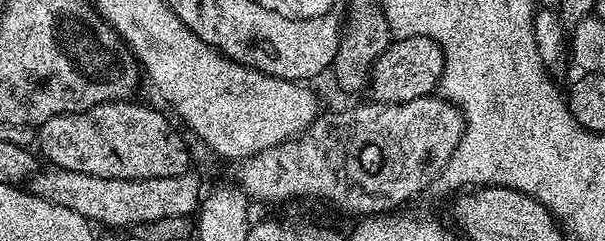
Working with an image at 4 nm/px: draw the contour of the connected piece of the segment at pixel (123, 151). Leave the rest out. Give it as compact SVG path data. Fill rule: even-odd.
M134 100L107 101L80 113L62 113L49 119L37 129L38 152L48 157L56 169L81 171L85 175L97 175L101 179L149 179L150 177L176 177L192 168L191 157L183 137L175 133L172 118L166 112L158 113L147 105L134 105Z

